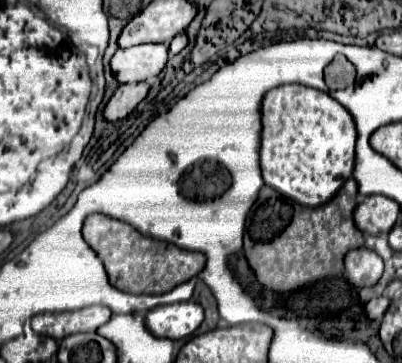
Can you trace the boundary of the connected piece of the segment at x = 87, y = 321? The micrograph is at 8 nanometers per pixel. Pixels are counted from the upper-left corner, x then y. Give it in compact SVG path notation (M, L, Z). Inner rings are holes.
M102 305L84 307L78 311L68 313L42 313L32 319L32 329L38 335L50 335L52 339L60 341L66 335L82 333L82 331L96 331L100 325L110 321L112 311Z

